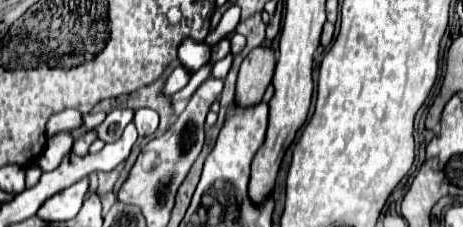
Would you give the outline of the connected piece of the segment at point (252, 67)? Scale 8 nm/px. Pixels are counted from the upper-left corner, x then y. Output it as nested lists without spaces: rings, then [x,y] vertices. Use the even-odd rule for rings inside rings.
[[[267,46],[253,48],[241,64],[235,102],[239,102],[241,106],[257,104],[263,98],[265,88],[273,78],[273,70],[275,70],[273,48],[267,48]]]

